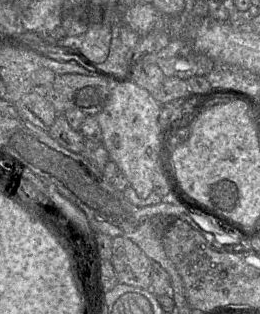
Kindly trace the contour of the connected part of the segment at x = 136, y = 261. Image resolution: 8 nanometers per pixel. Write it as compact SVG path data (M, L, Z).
M112 238L112 264L118 283L150 289L152 261L130 239Z

